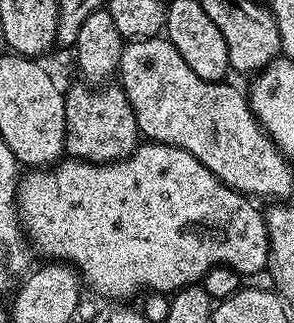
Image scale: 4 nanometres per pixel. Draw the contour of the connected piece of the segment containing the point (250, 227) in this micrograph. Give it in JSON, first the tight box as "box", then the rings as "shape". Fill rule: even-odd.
{"box":[18,141,270,300],"shape":[[[143,141],[135,146],[126,158],[118,162],[80,162],[77,158],[67,157],[59,160],[49,168],[30,168],[18,179],[18,197],[20,199],[20,217],[24,223],[24,233],[29,245],[46,257],[46,260],[57,260],[63,264],[72,264],[78,271],[81,281],[90,286],[98,294],[103,294],[106,300],[130,300],[137,290],[155,290],[158,294],[173,295],[175,290],[185,286],[201,283],[204,275],[214,266],[230,266],[240,275],[258,274],[267,269],[270,260],[270,241],[266,216],[261,209],[253,206],[247,195],[239,194],[237,190],[228,188],[192,152],[184,152],[184,148],[176,148],[159,142]]]}

